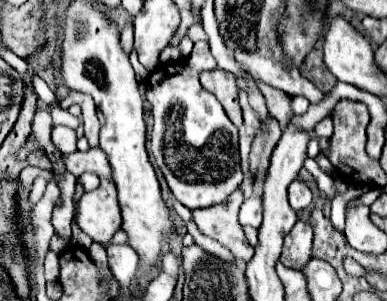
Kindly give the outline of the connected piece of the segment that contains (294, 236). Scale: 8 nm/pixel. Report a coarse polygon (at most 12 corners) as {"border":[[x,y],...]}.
{"border":[[296,221],[280,261],[302,269],[312,257],[312,227]]}

